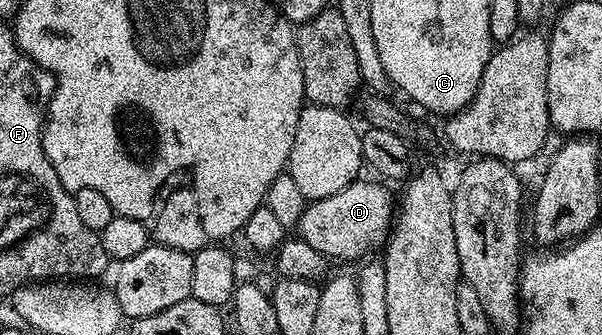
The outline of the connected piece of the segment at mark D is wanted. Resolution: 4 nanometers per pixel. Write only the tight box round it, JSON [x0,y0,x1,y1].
[297,181,397,263]

